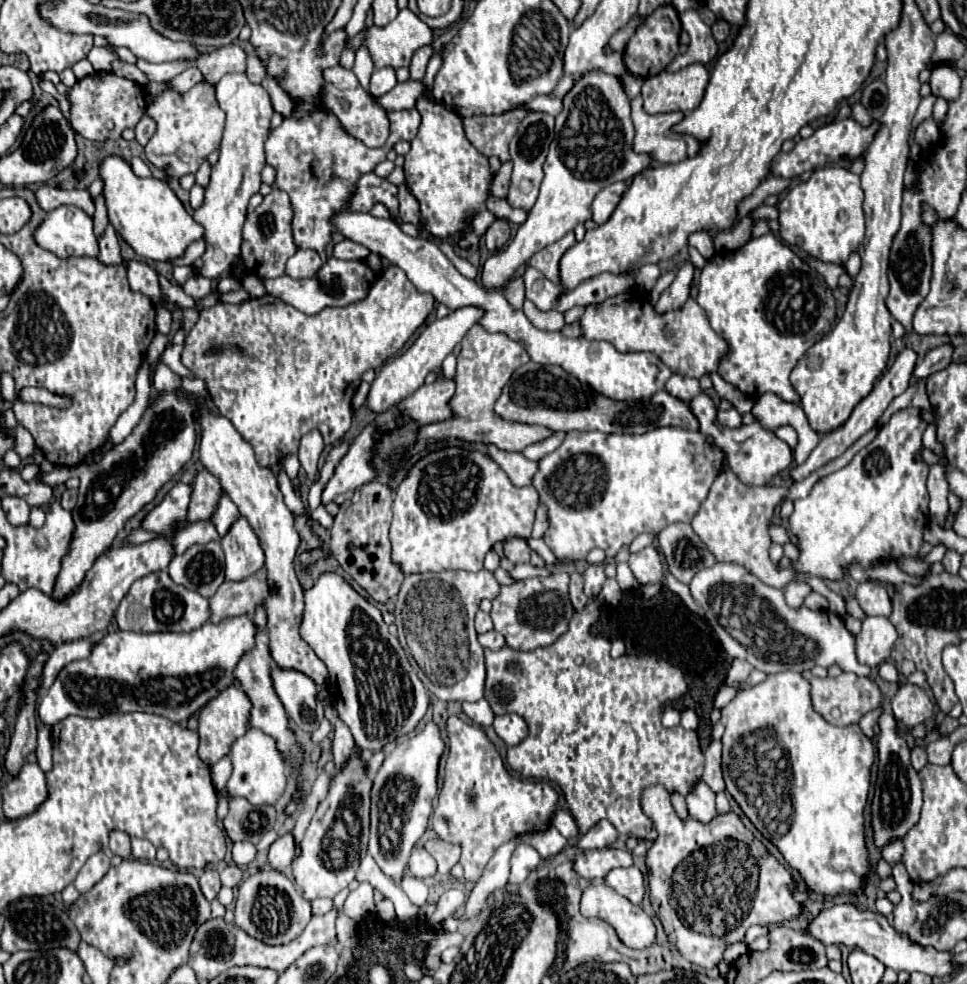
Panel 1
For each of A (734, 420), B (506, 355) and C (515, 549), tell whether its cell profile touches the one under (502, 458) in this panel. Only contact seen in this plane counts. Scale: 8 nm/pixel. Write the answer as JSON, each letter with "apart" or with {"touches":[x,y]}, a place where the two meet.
{"A":"apart","B":{"touches":[502,448]},"C":"apart"}

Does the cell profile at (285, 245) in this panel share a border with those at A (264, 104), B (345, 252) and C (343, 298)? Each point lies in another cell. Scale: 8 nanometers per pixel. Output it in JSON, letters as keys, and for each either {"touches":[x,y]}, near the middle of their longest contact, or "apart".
{"A":{"touches":[242,236]},"B":"apart","C":{"touches":[273,277]}}

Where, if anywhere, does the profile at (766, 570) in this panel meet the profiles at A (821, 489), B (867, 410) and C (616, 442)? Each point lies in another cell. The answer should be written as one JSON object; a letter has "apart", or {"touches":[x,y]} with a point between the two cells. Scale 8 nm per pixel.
{"A":{"touches":[838,468]},"B":{"touches":[836,458]},"C":{"touches":[708,492]}}

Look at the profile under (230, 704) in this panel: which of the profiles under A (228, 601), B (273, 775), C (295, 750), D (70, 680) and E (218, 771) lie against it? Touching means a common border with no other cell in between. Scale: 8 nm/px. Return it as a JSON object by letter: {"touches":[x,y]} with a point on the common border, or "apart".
{"A":"apart","B":{"touches":[237,739]},"C":{"touches":[249,701]},"D":{"touches":[214,696]},"E":{"touches":[219,759]}}

